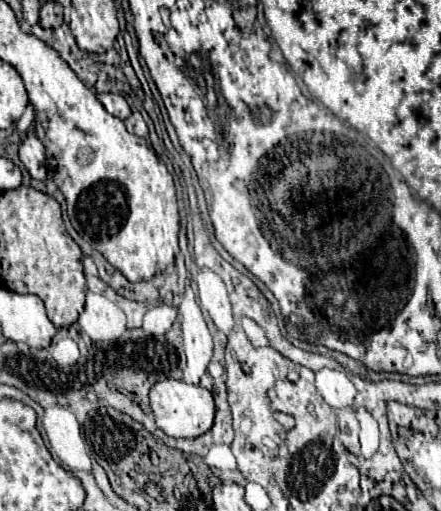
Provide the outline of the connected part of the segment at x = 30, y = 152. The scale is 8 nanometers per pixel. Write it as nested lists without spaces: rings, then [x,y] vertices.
[[[29,133],[27,139],[19,147],[19,157],[23,165],[29,169],[31,177],[35,179],[45,179],[47,177],[47,167],[45,167],[45,147],[37,139],[35,133]]]

